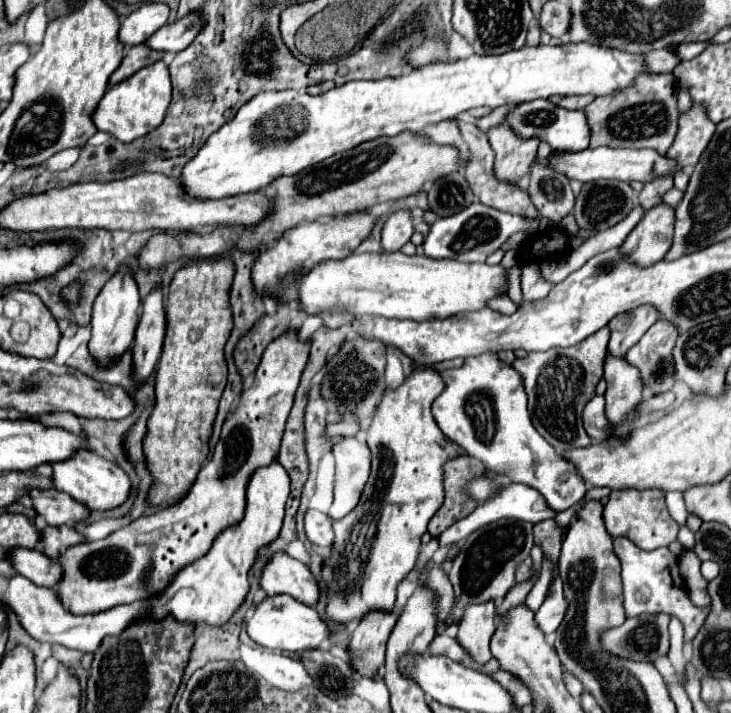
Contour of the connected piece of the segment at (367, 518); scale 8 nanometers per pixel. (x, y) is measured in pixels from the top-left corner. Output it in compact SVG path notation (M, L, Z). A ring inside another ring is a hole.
M434 369L416 371L416 375L406 377L406 381L394 389L388 391L378 405L372 425L368 427L368 447L372 451L372 473L364 487L364 495L356 509L340 519L334 521L334 533L336 541L330 551L330 563L324 565L322 577L328 585L328 607L326 613L340 623L348 623L350 619L358 615L366 615L372 609L392 611L396 601L396 587L398 583L412 571L418 549L420 549L420 537L426 531L428 521L432 515L442 507L444 503L444 463L448 459L454 459L458 455L464 455L466 451L452 443L436 425L436 419L430 411L430 405L434 397L444 389L444 383Z

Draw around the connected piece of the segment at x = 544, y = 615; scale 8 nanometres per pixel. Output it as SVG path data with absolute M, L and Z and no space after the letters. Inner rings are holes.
M556 575L550 583L550 589L548 589L548 595L546 595L544 603L536 611L536 623L540 625L540 629L546 635L552 635L552 633L556 633L558 625L562 623L562 619L566 615L566 609L568 609L568 601L564 597L562 577Z

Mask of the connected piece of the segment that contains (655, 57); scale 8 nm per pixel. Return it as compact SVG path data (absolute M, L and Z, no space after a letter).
M660 49L660 51L652 51L646 55L646 69L652 71L652 73L670 73L674 71L674 67L678 65L678 57L674 51L668 51L668 49Z

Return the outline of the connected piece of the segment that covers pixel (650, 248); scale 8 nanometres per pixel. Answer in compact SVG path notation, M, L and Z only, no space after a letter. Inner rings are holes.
M660 203L652 207L640 223L632 229L632 233L622 243L624 253L628 259L634 259L634 263L648 265L660 261L670 245L674 235L674 207Z

